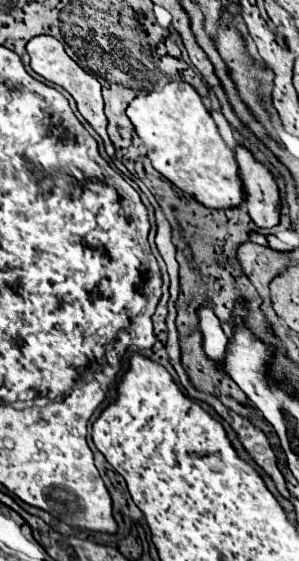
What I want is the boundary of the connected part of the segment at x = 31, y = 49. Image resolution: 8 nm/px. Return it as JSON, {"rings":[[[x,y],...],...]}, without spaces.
{"rings":[[[38,35],[38,37],[30,39],[28,45],[26,45],[26,49],[28,49],[28,55],[30,55],[30,67],[32,67],[32,71],[38,73],[38,75],[42,75],[46,81],[50,81],[50,83],[54,83],[54,85],[64,87],[64,89],[74,97],[80,115],[86,117],[86,121],[88,121],[88,123],[96,129],[96,133],[100,133],[100,137],[104,139],[106,153],[112,157],[112,161],[120,167],[120,171],[122,171],[124,175],[130,175],[128,169],[116,159],[116,155],[114,155],[114,145],[112,145],[112,141],[110,141],[110,137],[108,137],[108,133],[106,133],[108,121],[106,121],[106,115],[104,115],[102,93],[100,93],[100,81],[98,81],[96,77],[88,75],[76,61],[72,61],[72,59],[68,57],[68,53],[64,51],[64,45],[62,45],[58,39],[50,37],[50,35]]]}

